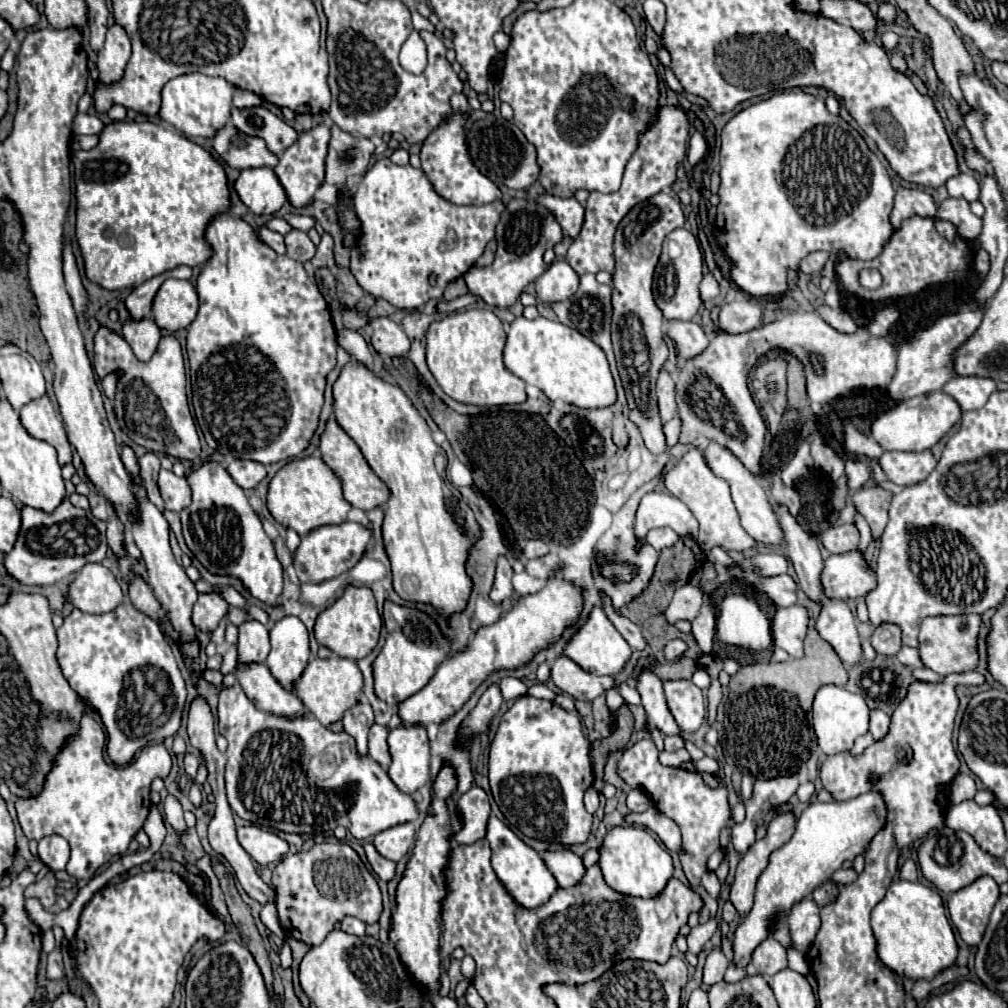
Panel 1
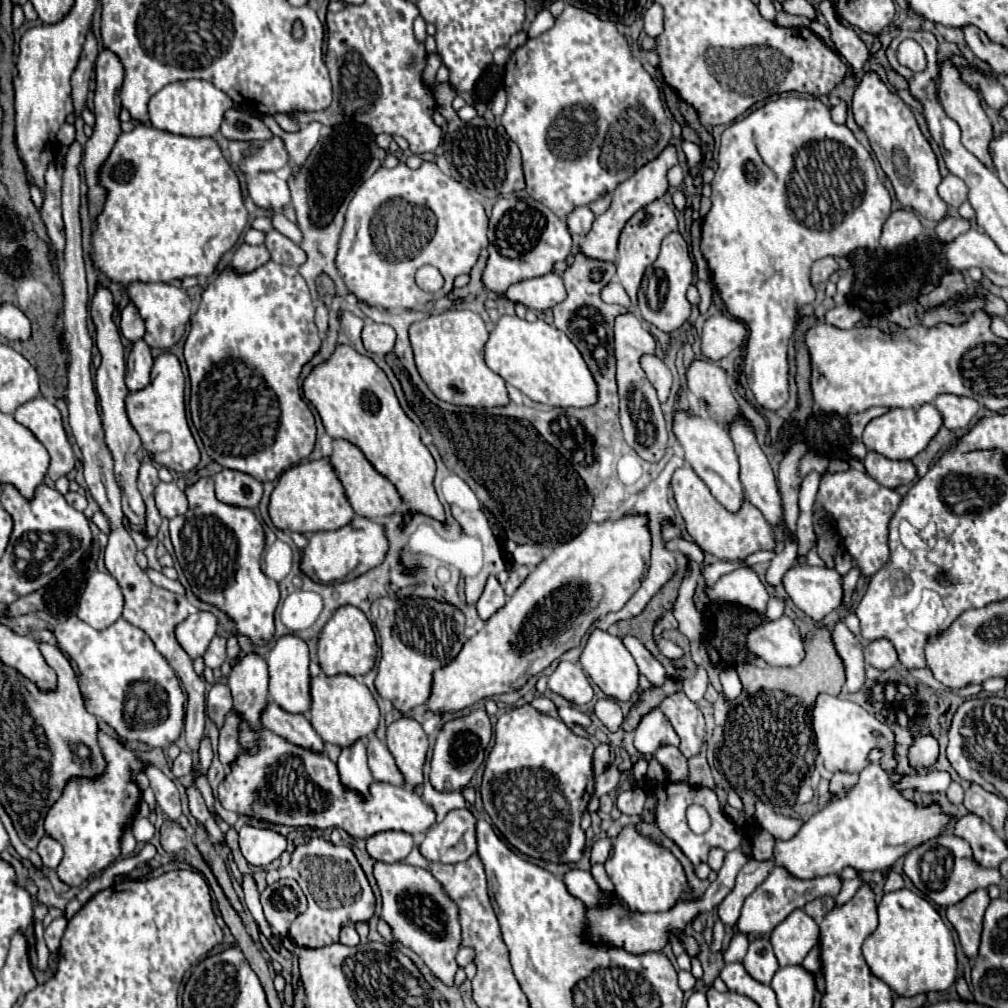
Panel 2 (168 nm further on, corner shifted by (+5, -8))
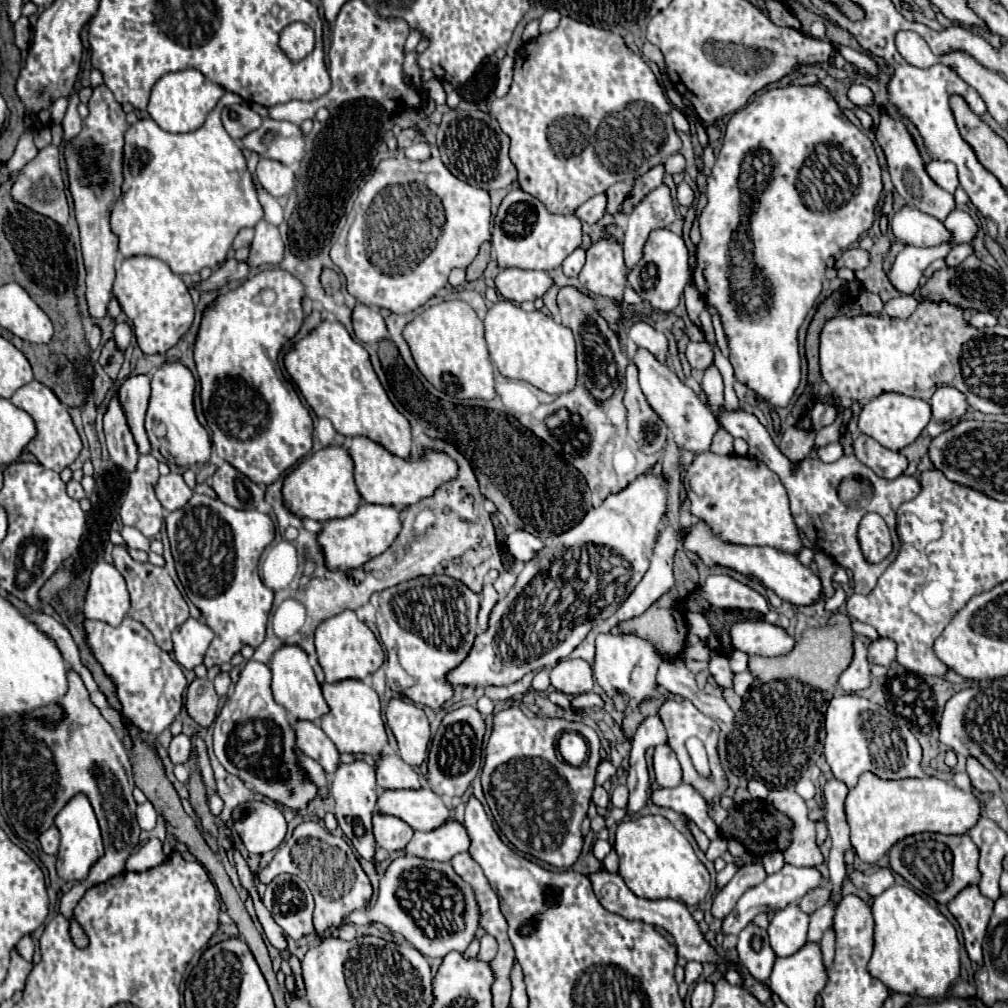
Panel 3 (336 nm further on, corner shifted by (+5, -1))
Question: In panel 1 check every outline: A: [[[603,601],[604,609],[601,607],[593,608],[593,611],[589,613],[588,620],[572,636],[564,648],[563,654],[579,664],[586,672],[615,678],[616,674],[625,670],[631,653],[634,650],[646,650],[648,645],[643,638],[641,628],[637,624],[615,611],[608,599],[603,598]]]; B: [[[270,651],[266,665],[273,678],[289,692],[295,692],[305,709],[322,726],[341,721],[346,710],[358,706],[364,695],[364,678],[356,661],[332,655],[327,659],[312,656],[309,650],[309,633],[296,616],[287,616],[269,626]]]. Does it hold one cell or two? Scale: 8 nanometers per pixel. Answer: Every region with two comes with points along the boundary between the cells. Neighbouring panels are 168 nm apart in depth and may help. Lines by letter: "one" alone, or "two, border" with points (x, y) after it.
A: two, border (604, 609), (603, 611), (610, 622), (633, 650)
B: two, border (311, 655), (301, 675), (295, 682), (295, 691)

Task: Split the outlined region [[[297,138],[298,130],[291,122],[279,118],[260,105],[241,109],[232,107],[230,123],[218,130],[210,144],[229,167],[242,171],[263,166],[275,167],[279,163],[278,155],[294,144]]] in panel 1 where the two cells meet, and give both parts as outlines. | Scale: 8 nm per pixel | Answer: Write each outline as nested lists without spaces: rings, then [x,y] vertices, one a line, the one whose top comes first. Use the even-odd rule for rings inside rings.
[[[264,106],[231,109],[230,123],[248,136],[263,138],[270,152],[281,155],[298,138],[297,128]]]
[[[232,123],[218,130],[210,144],[226,164],[240,171],[263,166],[275,167],[278,155],[270,152],[263,138],[248,136]]]

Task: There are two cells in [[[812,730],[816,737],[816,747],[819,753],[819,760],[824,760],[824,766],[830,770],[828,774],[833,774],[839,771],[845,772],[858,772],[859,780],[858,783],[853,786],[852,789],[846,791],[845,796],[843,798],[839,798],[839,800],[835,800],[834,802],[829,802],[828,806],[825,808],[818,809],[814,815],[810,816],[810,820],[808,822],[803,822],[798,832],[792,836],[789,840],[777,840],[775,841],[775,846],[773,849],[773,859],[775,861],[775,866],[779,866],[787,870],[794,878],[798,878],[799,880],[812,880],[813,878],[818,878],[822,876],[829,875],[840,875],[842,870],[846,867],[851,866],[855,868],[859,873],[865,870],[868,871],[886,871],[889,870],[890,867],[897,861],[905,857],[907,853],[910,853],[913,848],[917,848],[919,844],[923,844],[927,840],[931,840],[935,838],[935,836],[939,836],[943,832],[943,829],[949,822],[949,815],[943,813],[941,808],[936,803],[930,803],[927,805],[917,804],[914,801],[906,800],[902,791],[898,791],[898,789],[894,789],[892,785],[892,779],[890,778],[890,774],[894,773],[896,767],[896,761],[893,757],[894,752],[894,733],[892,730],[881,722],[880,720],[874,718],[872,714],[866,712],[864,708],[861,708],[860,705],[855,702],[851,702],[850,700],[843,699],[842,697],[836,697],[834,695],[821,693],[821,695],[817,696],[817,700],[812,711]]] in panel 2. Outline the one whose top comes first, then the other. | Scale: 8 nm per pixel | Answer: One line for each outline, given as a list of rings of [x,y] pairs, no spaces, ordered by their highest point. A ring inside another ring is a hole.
[[[821,693],[812,711],[812,730],[816,737],[819,760],[824,760],[824,766],[830,770],[828,774],[839,771],[860,773],[866,767],[869,752],[877,747],[884,748],[883,770],[894,773],[897,764],[893,757],[894,733],[887,724],[874,718],[855,702]]]
[[[877,747],[873,748],[873,751],[869,752],[869,756],[867,757],[866,767],[861,770],[859,773],[858,783],[853,786],[852,789],[846,791],[845,796],[843,798],[839,798],[839,800],[835,800],[834,802],[829,802],[828,806],[825,808],[818,809],[814,815],[810,816],[810,820],[808,822],[803,822],[798,832],[792,836],[789,840],[777,840],[775,841],[775,846],[773,849],[773,859],[775,861],[775,866],[779,866],[787,870],[794,878],[798,878],[799,880],[812,880],[813,878],[818,878],[822,876],[829,875],[840,875],[842,870],[846,867],[851,866],[855,868],[859,873],[865,870],[868,871],[886,871],[889,870],[890,867],[897,861],[905,857],[907,853],[910,853],[913,848],[917,848],[919,844],[923,844],[927,840],[931,840],[935,838],[935,836],[939,836],[943,832],[943,829],[949,822],[949,815],[943,813],[941,808],[936,803],[930,803],[927,805],[917,804],[914,801],[906,800],[902,791],[898,791],[898,789],[894,789],[892,785],[892,779],[890,778],[890,774],[886,773],[883,770],[883,755],[884,748]]]

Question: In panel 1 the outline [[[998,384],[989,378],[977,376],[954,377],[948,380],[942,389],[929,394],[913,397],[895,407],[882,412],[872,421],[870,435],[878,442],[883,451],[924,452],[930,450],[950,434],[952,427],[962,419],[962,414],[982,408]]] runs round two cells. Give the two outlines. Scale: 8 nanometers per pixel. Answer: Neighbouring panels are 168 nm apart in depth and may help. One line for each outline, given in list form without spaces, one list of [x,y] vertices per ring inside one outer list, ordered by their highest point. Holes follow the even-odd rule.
[[[977,376],[954,377],[942,386],[942,391],[951,396],[964,413],[982,408],[997,389],[994,380]]]
[[[939,389],[900,401],[895,407],[876,416],[875,421],[872,421],[870,435],[883,451],[924,452],[948,436],[952,427],[962,419],[962,414],[964,412],[959,408],[959,404]]]

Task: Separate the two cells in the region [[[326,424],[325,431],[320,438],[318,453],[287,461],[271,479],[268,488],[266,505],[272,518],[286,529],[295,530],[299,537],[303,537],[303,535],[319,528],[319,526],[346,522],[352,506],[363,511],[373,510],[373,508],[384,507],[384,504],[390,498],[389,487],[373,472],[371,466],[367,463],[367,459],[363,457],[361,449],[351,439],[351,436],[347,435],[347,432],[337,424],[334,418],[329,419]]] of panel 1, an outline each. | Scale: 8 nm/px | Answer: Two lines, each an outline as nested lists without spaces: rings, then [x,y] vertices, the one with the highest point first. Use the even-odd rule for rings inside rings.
[[[329,419],[326,424],[325,431],[320,438],[318,453],[323,458],[323,462],[333,470],[341,481],[344,498],[351,504],[351,507],[355,506],[355,508],[360,508],[363,511],[384,507],[390,498],[389,487],[373,472],[367,459],[363,457],[359,446],[337,424],[336,419]]]
[[[319,453],[287,461],[271,479],[268,489],[266,505],[272,518],[286,529],[295,530],[299,537],[319,526],[346,522],[352,508],[344,498],[341,481]]]

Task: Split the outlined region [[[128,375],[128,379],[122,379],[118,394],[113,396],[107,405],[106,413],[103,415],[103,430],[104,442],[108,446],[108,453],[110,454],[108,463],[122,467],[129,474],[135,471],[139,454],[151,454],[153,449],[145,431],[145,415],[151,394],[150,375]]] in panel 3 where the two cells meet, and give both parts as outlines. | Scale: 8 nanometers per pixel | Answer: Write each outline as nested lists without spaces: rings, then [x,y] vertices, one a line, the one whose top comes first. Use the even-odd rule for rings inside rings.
[[[128,375],[128,379],[122,379],[121,387],[116,396],[121,401],[126,421],[133,433],[139,454],[151,454],[153,449],[145,431],[145,415],[151,394],[150,375]]]
[[[113,396],[105,412],[103,430],[104,442],[110,454],[108,463],[122,467],[128,474],[133,473],[138,463],[139,451],[118,396]]]

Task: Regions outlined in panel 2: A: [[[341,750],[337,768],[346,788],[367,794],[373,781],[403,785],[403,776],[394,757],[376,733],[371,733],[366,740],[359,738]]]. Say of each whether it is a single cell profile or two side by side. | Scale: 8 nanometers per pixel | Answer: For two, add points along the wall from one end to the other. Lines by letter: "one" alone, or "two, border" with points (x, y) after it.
A: two, border (366, 740), (366, 763), (373, 780)

